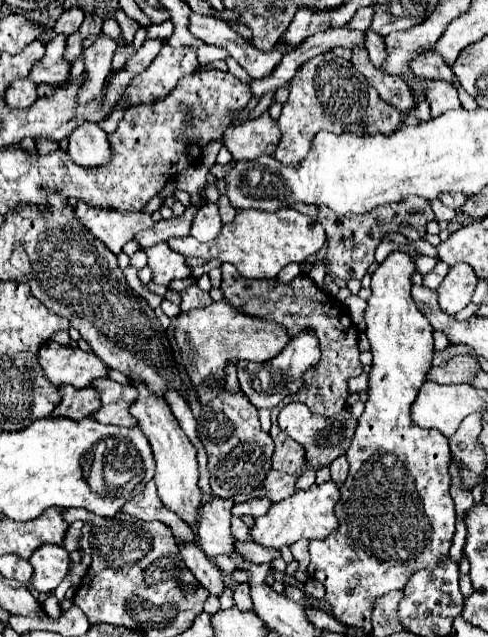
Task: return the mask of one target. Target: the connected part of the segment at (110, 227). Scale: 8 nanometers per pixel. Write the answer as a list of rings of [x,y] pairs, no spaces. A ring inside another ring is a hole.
[[[87,201],[77,203],[75,215],[115,255],[119,255],[123,245],[139,231],[153,227],[151,213],[135,211],[135,215],[123,215],[123,211],[107,211],[103,207],[93,207]]]

